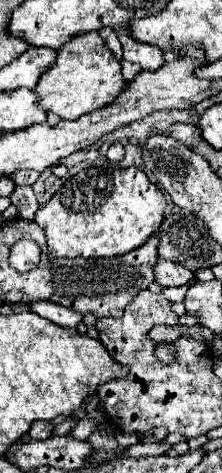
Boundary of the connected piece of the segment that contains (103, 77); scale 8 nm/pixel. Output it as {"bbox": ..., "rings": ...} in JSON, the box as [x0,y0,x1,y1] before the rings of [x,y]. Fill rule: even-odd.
{"bbox":[36,32,126,120],"rings":[[[98,32],[76,34],[60,50],[56,50],[56,62],[44,70],[36,84],[38,106],[44,112],[54,112],[64,120],[76,120],[86,112],[98,110],[104,104],[110,104],[126,86],[126,80],[120,74],[120,62],[106,48]]]}

